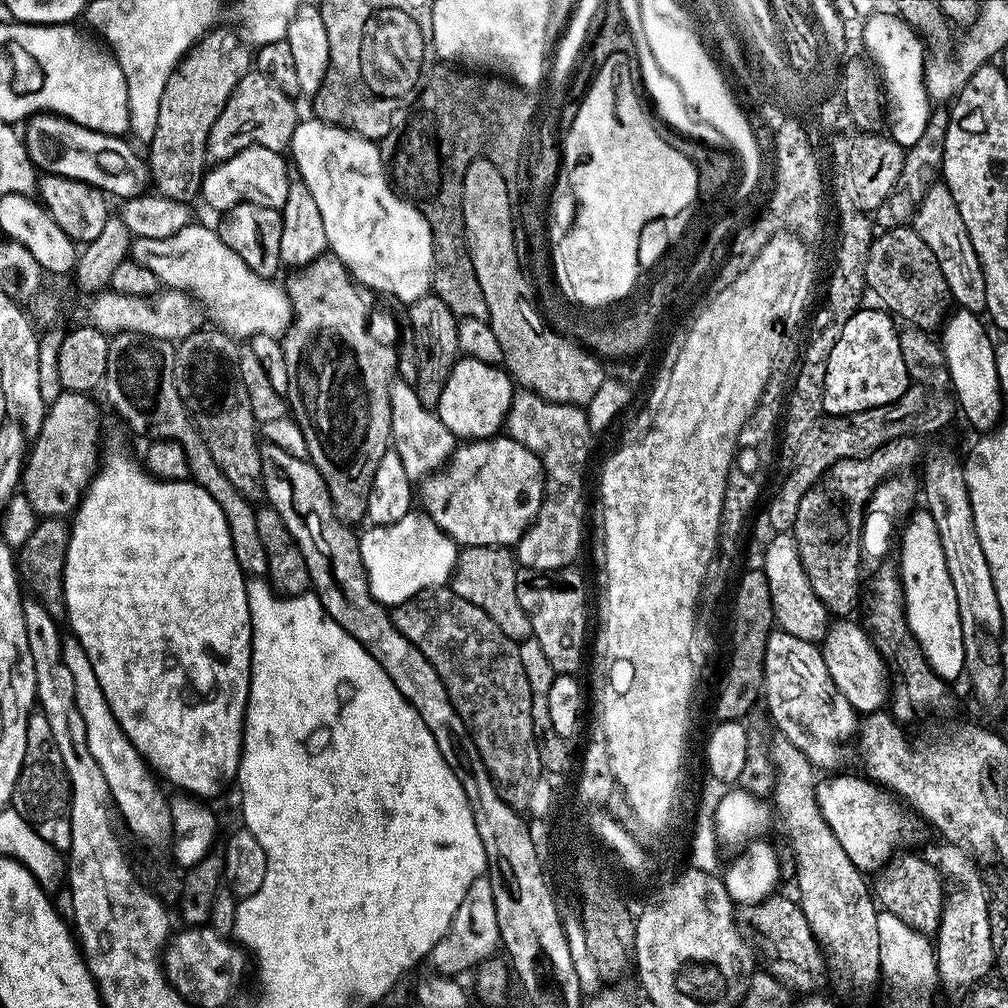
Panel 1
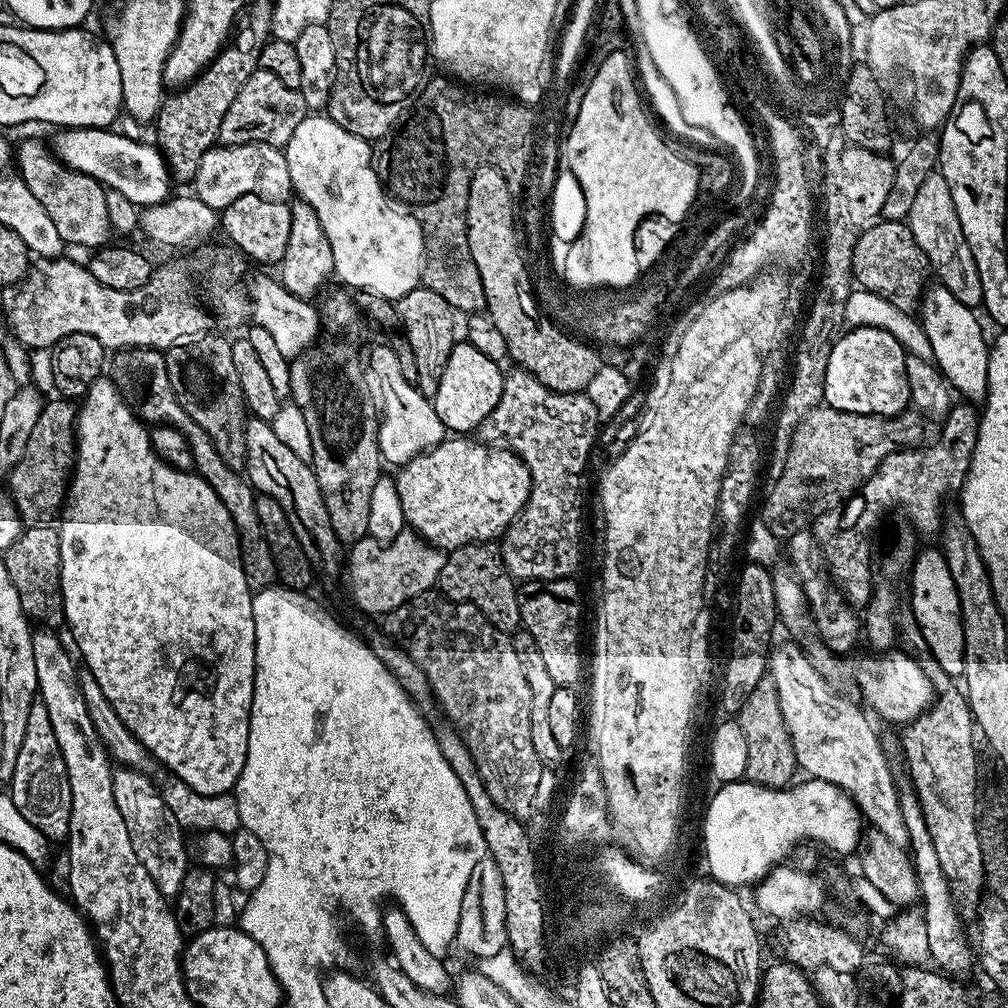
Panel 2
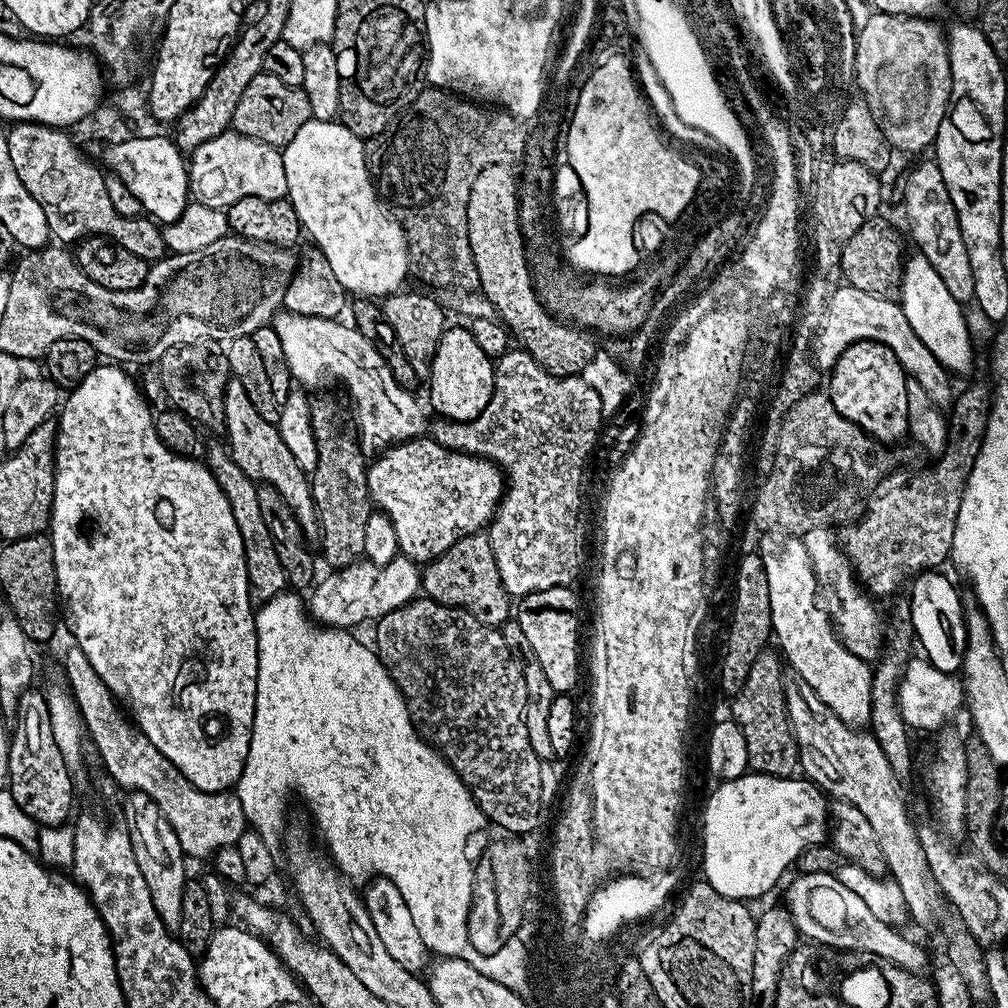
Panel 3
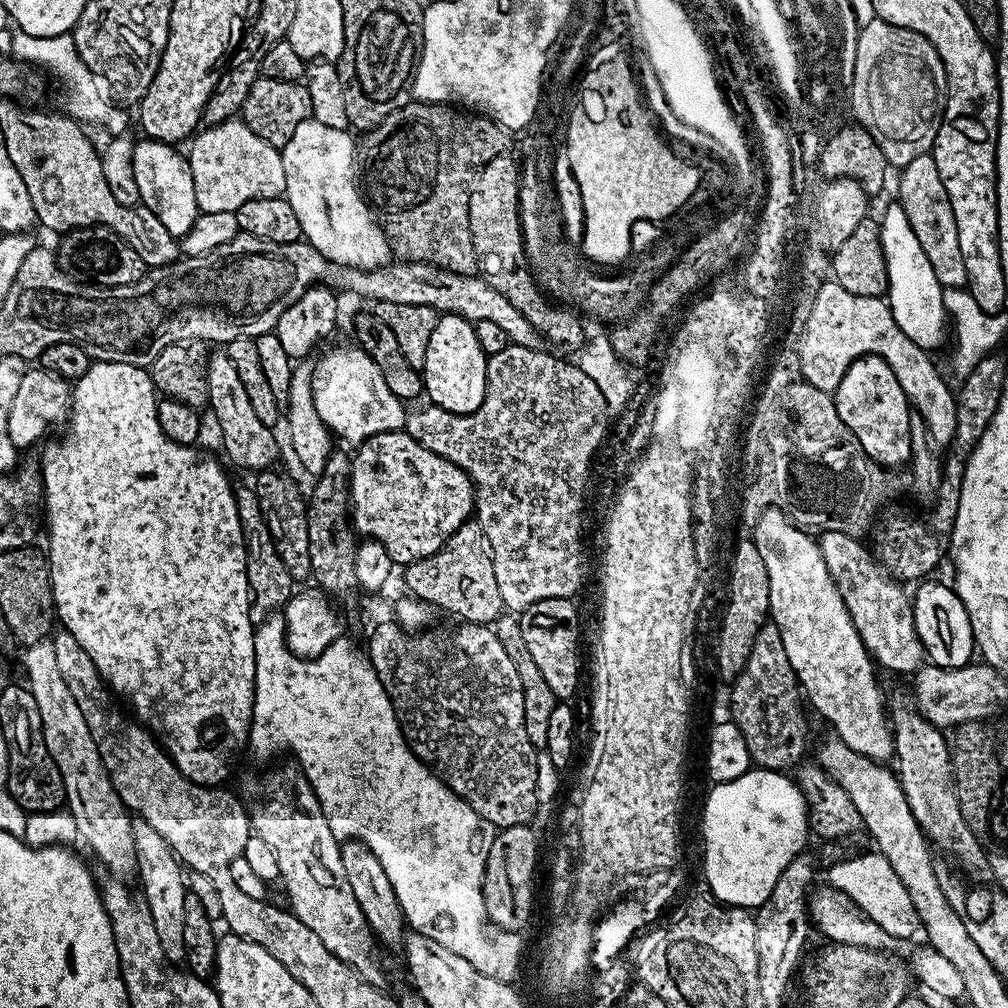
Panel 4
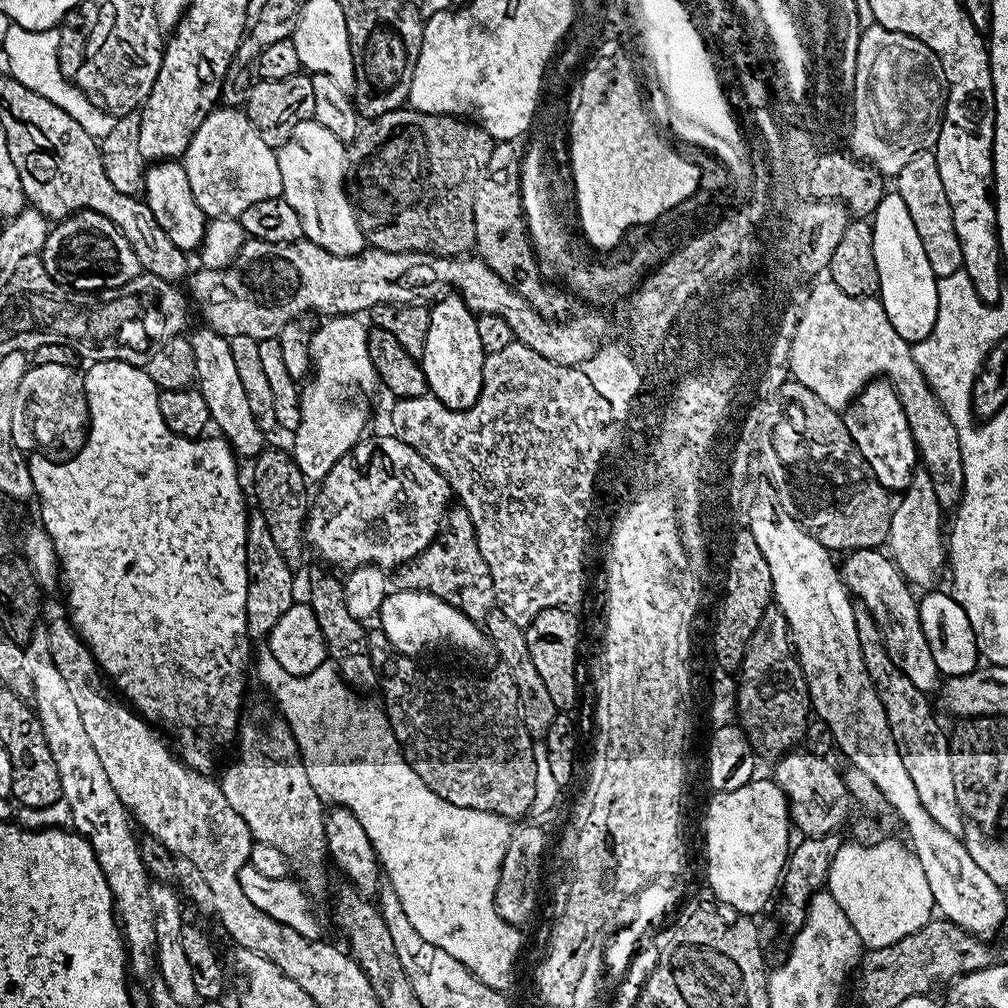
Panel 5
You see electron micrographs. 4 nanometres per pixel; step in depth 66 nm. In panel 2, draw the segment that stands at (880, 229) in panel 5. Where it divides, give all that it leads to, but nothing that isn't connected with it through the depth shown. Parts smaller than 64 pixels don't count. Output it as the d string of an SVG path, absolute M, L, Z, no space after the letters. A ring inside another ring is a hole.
M932 286L922 297L922 323L926 338L930 338L932 360L940 375L955 391L960 391L965 401L980 402L988 395L988 350L989 341L984 341L981 317L973 309L962 306L950 290Z

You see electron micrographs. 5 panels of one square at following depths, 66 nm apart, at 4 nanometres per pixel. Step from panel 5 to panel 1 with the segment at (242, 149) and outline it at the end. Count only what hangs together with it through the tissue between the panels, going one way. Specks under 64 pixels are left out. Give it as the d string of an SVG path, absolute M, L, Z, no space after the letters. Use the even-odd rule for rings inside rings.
M254 144L251 148L234 154L234 158L221 160L209 167L204 174L200 196L210 207L217 208L217 213L220 214L236 204L257 204L281 209L286 202L286 190L290 190L293 183L288 177L288 168L290 172L289 161L281 153Z

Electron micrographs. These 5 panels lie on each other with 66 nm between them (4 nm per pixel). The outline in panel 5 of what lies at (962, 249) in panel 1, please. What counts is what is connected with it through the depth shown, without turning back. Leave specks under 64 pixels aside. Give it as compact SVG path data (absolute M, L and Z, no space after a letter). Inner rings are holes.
M935 151L914 154L914 158L910 158L910 162L896 173L894 183L894 190L902 202L906 202L906 210L910 210L914 230L918 230L918 239L926 250L926 259L930 261L930 270L934 270L937 278L961 271L964 267L962 246L958 246L958 234L954 234L954 214L950 214L950 198L946 198L942 174L938 174Z

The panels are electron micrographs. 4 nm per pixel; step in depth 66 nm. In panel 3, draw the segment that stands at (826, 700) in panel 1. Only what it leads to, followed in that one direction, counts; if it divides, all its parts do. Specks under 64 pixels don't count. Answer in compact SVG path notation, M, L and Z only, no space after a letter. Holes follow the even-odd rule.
M789 679L785 683L784 693L792 733L796 735L800 747L799 771L829 797L844 800L862 810L878 837L878 846L882 846L887 871L902 890L902 898L906 898L909 917L924 928L938 923L946 906L944 895L931 876L917 825L912 825L908 817L908 804L900 793L901 781L896 780L890 762L886 760L873 733L868 730L856 731L853 725L842 722L842 718L838 718L838 714L834 714L834 710L830 710L830 706L826 706L818 694L814 694L805 680Z

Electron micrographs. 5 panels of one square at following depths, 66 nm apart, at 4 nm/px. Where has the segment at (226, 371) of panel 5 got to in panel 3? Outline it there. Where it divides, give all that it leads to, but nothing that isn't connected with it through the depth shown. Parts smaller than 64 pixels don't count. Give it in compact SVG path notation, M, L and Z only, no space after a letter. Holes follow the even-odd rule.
M229 379L227 388L224 389L224 426L223 431L228 432L226 447L231 452L234 462L246 470L246 474L252 480L260 484L269 484L286 498L290 510L298 518L305 536L309 538L319 537L320 524L316 521L316 503L312 497L312 486L309 477L294 462L294 454L282 442L282 434L275 423L267 420L264 412L254 410L254 402L242 390L242 382Z

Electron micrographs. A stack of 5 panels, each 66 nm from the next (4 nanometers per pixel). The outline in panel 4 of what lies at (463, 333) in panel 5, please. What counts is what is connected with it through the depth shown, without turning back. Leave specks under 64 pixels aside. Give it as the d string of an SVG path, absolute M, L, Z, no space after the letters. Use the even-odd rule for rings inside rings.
M451 314L437 319L434 334L430 334L430 346L426 346L422 375L427 399L432 399L429 401L435 407L465 416L482 406L488 385L488 357L482 346L478 346L473 321Z

